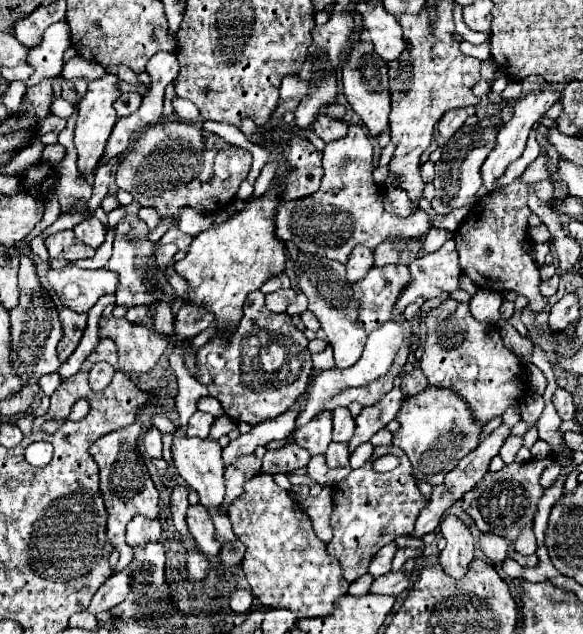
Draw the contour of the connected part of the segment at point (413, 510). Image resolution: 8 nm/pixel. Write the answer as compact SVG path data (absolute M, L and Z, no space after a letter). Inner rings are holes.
M398 446L376 448L372 460L358 470L352 470L342 482L332 488L332 528L334 538L328 542L328 554L340 562L342 574L348 582L354 582L362 574L366 574L370 558L386 544L390 544L396 536L408 536L414 530L416 516L420 514L426 500L422 498L414 476L410 474L410 460ZM384 454L392 454L400 460L400 466L392 472L380 474L372 468L372 462Z

